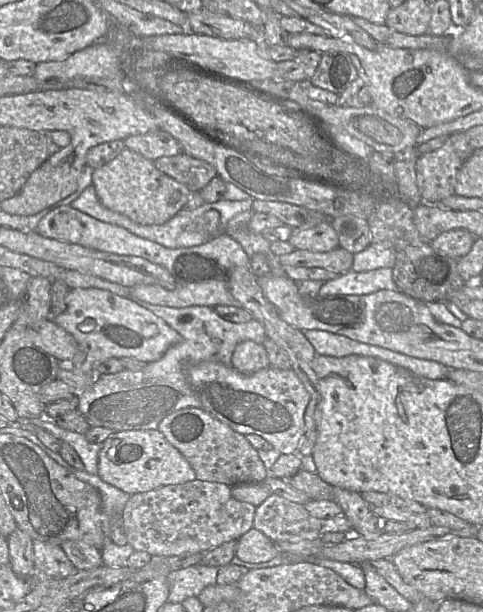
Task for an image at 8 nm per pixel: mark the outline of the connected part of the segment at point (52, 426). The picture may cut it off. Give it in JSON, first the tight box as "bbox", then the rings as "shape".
{"bbox":[18,417,102,475],"shape":[[[46,417],[30,420],[19,420],[18,423],[35,433],[35,429],[44,429],[62,442],[69,443],[78,453],[85,465],[85,470],[93,475],[98,474],[99,453],[102,444],[90,443],[85,434],[69,431],[59,427],[54,420]]]}

